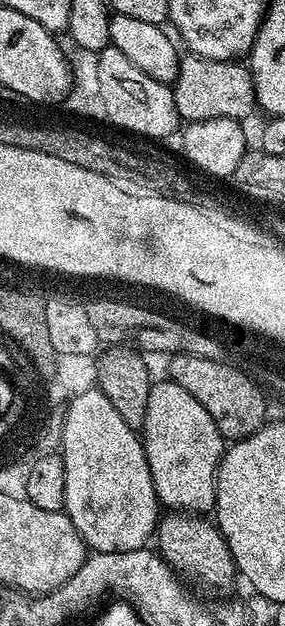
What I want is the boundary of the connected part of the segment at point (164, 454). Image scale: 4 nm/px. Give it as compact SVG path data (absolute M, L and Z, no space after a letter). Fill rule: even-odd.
M156 381L149 392L141 437L160 503L171 512L210 515L215 508L215 477L225 449L223 433L213 424L213 416L181 384Z

